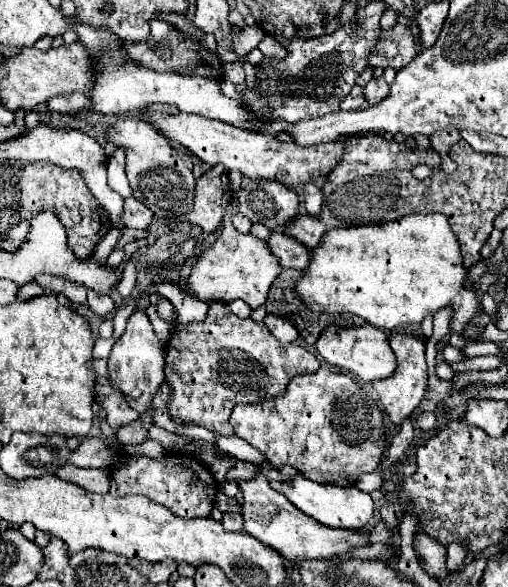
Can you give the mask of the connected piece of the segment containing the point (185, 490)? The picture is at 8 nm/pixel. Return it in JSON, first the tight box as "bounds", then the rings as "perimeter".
{"bounds":[111,455,217,517],"perimeter":[[[167,455],[159,461],[149,459],[149,457],[121,457],[117,465],[111,469],[111,495],[143,495],[149,497],[151,501],[167,507],[179,517],[209,517],[215,495],[217,495],[217,485],[211,473],[197,463],[197,459],[185,457],[185,455]]]}

